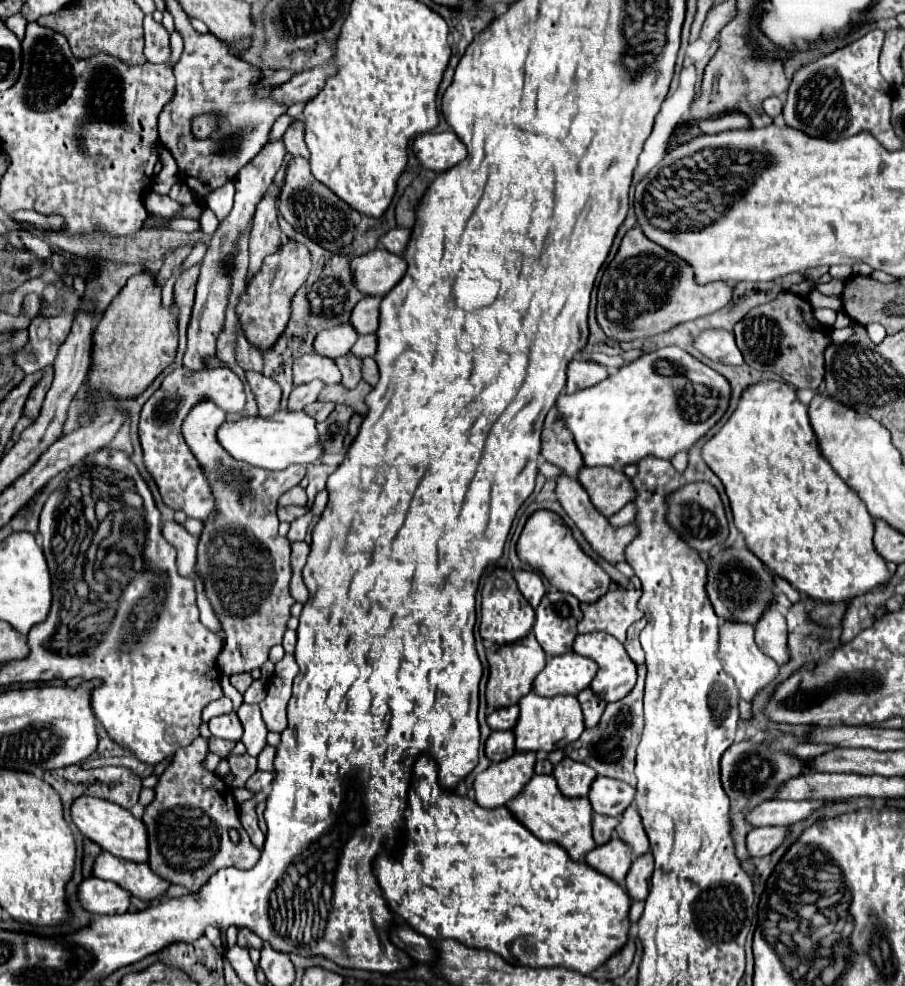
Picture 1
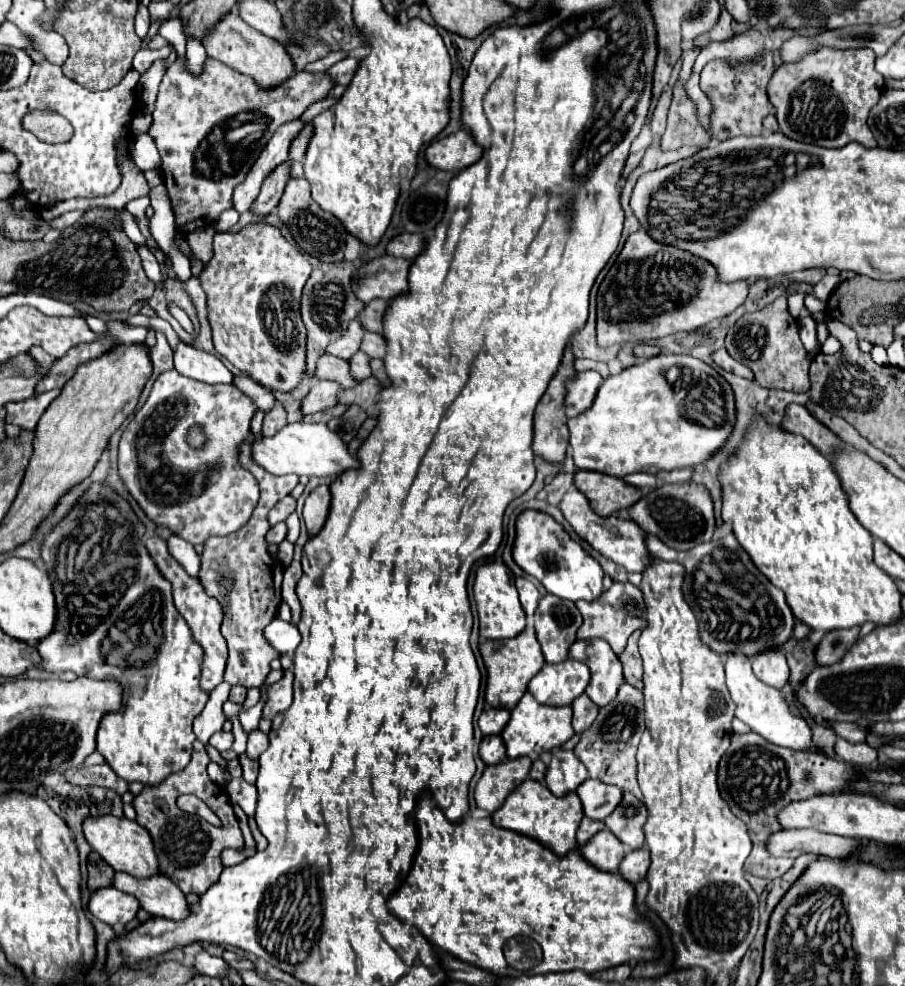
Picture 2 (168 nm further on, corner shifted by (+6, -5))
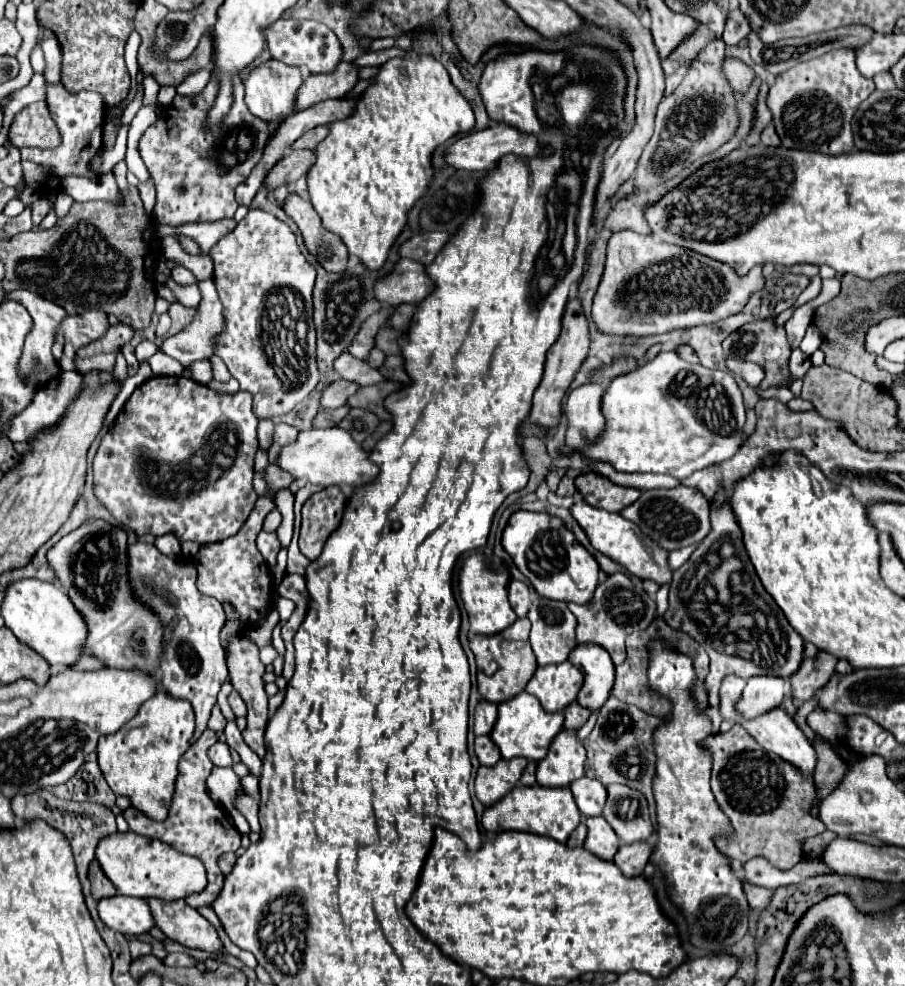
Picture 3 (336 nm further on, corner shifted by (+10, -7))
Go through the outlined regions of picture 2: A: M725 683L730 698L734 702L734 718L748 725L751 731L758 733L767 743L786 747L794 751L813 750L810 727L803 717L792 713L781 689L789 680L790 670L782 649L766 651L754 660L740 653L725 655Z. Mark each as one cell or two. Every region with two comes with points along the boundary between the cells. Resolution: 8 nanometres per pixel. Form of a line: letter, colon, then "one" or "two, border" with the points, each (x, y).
A: two, border (752, 660), (752, 671), (767, 685), (780, 690)

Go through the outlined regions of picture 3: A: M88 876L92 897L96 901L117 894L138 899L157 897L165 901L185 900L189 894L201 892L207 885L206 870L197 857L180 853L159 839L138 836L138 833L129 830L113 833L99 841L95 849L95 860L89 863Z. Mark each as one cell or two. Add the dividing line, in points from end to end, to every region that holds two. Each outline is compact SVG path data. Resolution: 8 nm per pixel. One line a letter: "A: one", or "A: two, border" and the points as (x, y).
A: two, border (95, 860), (105, 876), (117, 893)

